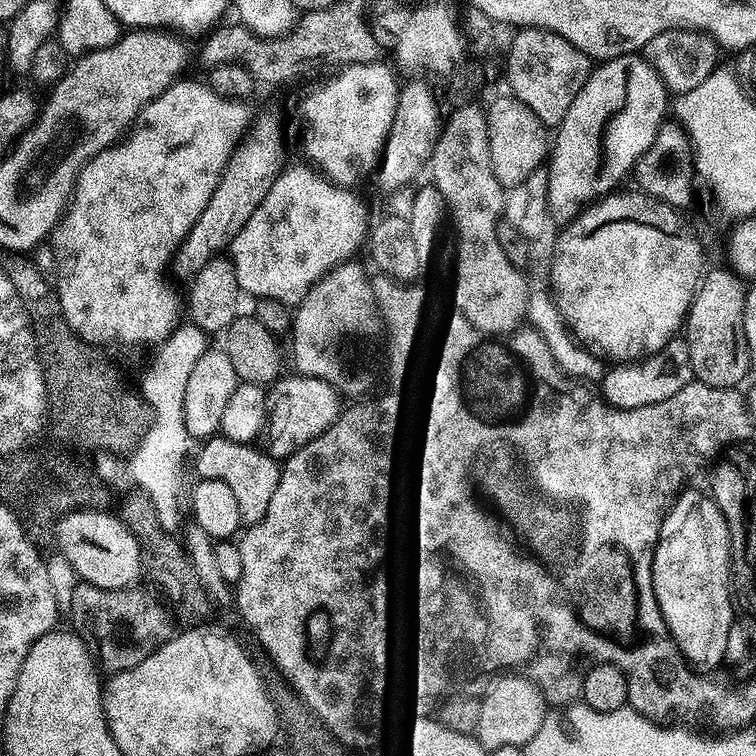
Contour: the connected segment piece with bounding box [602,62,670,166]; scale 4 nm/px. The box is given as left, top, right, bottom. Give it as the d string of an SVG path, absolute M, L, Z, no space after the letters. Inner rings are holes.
M644 62L640 72L640 80L636 80L636 76L632 74L626 78L626 98L622 101L623 109L613 114L604 127L602 160L605 165L635 166L650 143L649 137L647 135L644 137L644 132L655 133L656 129L665 123L667 116L664 115L670 112L670 90L664 85L661 76L656 73L656 67L650 62ZM624 132L628 132L628 136L624 136Z

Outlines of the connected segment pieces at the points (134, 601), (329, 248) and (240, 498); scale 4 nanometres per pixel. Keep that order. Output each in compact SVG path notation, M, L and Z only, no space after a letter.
M81 583L79 587L72 600L71 627L82 638L92 653L92 659L105 673L115 674L138 666L138 662L145 660L152 652L157 652L173 635L174 620L169 609L164 604L162 606L158 601L151 600L146 593L139 592L139 587L96 588L93 584L86 583Z
M304 164L297 168L285 167L270 186L266 198L262 198L258 210L250 214L250 222L246 222L242 230L238 230L231 242L230 259L241 293L248 295L249 292L255 298L296 306L329 271L345 261L351 261L356 256L354 254L359 250L360 243L363 240L365 243L369 235L368 208L352 193L355 191L348 186L333 184L315 167Z
M217 434L199 445L200 453L196 456L196 476L203 479L220 479L222 482L230 486L231 493L238 504L238 514L241 521L245 525L251 526L257 524L266 514L270 498L276 489L278 479L277 461L269 456L265 451L259 452L251 443L240 443L238 441L230 441L227 437Z

